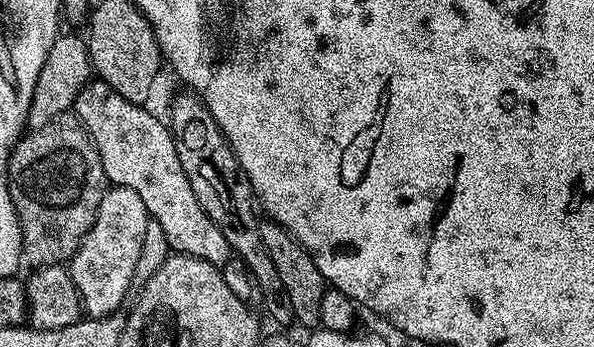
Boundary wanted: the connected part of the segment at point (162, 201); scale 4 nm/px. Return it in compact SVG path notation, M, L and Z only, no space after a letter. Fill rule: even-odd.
M90 81L78 94L74 104L74 114L80 124L88 130L88 136L96 147L102 161L104 178L109 184L134 189L142 197L150 218L162 225L166 241L173 252L190 257L198 257L213 263L224 272L226 285L234 289L239 299L251 300L254 284L243 266L233 262L234 256L226 237L222 237L218 225L206 217L190 181L178 161L178 149L172 140L169 124L163 118L148 112L147 106L126 101L110 85ZM228 262L232 263L228 263ZM236 266L236 267L235 267Z

